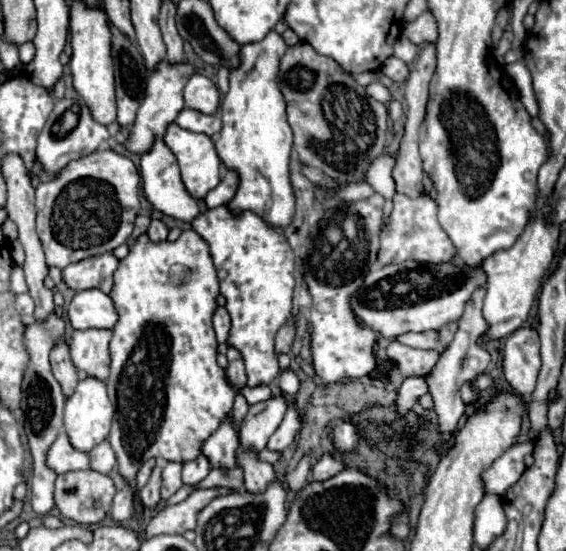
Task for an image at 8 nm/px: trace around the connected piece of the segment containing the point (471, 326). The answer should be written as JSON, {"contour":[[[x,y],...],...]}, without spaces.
{"contour":[[[480,287],[474,291],[472,299],[466,305],[466,311],[462,315],[462,319],[458,321],[458,333],[454,337],[454,341],[450,343],[450,347],[444,349],[444,353],[440,355],[436,367],[432,369],[432,373],[428,375],[428,391],[432,395],[434,401],[434,411],[438,415],[438,429],[440,429],[440,437],[442,441],[450,441],[452,433],[458,427],[460,417],[464,415],[464,403],[460,399],[460,387],[464,381],[476,379],[478,375],[482,375],[488,365],[490,365],[490,353],[486,351],[486,347],[480,343],[480,337],[488,331],[488,323],[482,317],[482,301],[486,295],[486,287]]]}

